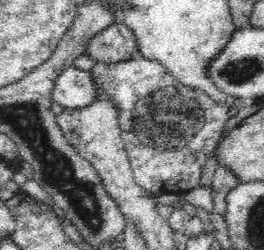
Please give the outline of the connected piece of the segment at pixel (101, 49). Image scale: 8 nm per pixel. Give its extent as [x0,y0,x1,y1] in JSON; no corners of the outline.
[85,23,138,63]

